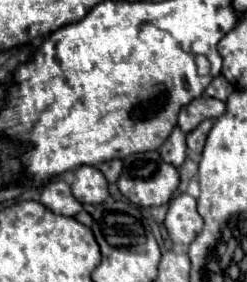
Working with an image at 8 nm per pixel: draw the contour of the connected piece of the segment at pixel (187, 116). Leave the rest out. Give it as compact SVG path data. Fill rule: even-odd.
M207 95L191 101L183 111L179 113L179 127L183 133L193 131L203 119L217 119L225 113L225 103L219 99L211 99Z

